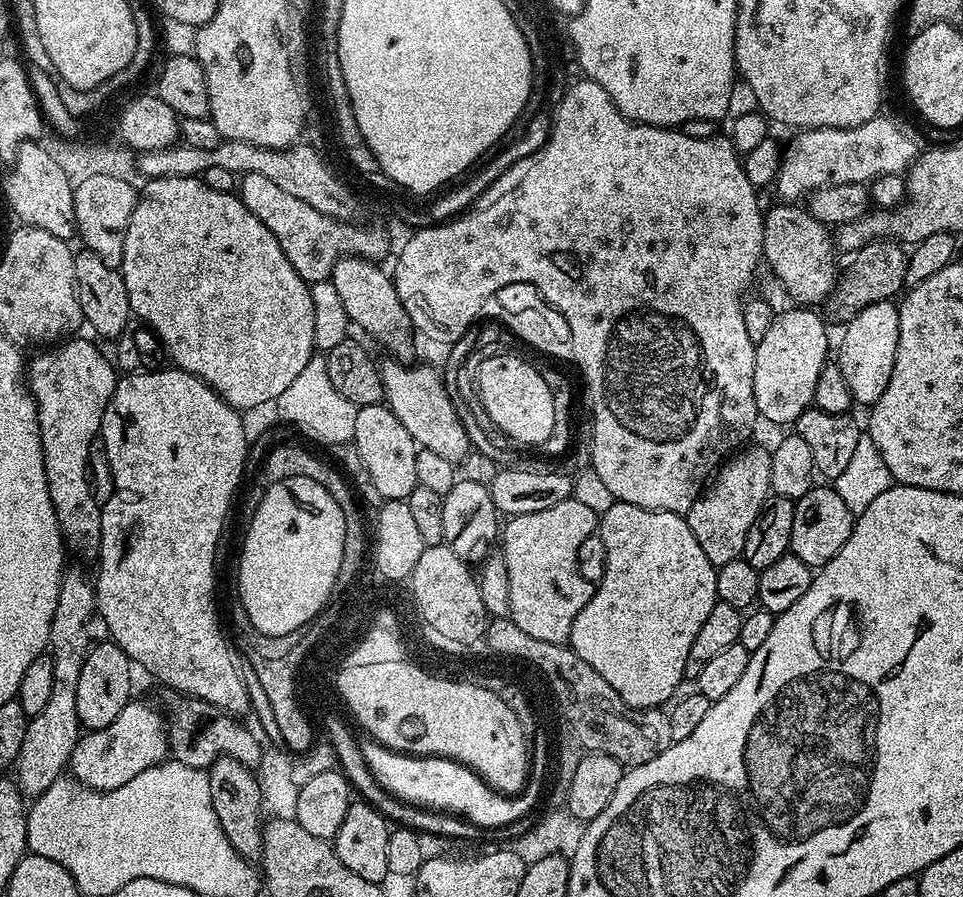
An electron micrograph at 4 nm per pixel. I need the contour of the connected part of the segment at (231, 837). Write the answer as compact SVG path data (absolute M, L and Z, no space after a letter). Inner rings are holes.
M220 756L207 771L210 782L211 805L218 815L223 833L240 856L247 860L259 859L263 848L263 807L259 784L253 769L232 756Z

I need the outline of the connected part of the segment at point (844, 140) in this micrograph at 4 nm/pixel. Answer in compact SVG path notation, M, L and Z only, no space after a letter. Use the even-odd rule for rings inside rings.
M881 114L862 126L853 128L810 128L800 130L783 149L780 168L776 171L774 191L784 202L800 202L827 184L863 184L882 174L904 174L912 167L918 147L895 124Z

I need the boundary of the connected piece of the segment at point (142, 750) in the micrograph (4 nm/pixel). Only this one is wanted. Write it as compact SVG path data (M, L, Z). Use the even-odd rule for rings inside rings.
M133 698L110 726L94 728L81 735L74 746L70 772L85 788L109 792L118 786L126 786L130 778L164 763L169 752L165 713L152 704L143 704L139 698Z

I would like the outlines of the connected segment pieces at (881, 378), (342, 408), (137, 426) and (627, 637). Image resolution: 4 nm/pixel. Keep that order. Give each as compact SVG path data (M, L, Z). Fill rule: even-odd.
M883 300L874 302L874 306L866 306L866 310L848 321L843 329L838 363L842 378L846 378L846 386L850 386L850 394L857 405L876 404L878 398L882 398L882 390L886 390L886 382L890 382L894 370L894 354L898 350L899 321L899 307L892 300Z
M314 354L310 362L306 362L302 374L282 390L282 394L274 402L274 409L284 424L295 427L305 441L313 440L316 444L331 446L334 444L352 444L354 438L354 418L357 404L350 398L342 398L338 390L334 390L334 382L330 382L328 357L324 354ZM308 439L308 440L307 440Z
M167 366L161 372L144 372L137 370L121 375L116 381L116 389L104 411L100 423L99 439L104 440L104 456L108 459L108 472L112 475L112 493L108 501L103 501L99 509L100 531L98 533L98 548L100 544L100 573L94 576L96 589L96 612L104 619L108 627L107 635L112 643L117 644L133 665L145 668L152 676L157 676L164 684L172 687L176 694L193 696L196 700L205 700L218 706L224 712L233 716L243 717L243 712L249 711L249 701L244 673L242 671L242 656L234 647L233 641L220 629L220 616L216 613L216 547L220 544L220 535L224 532L224 519L228 516L228 507L232 504L232 495L245 479L244 464L247 462L250 436L244 433L244 420L239 411L231 408L219 394L208 384L203 384L197 376L183 372L181 368Z
M615 502L599 517L598 535L601 542L604 543L602 575L595 585L590 602L586 602L586 606L582 606L578 618L574 618L570 646L576 651L578 658L582 658L582 662L594 666L594 670L598 670L598 674L602 674L602 678L606 678L606 682L610 682L610 686L614 686L614 690L618 690L618 698L622 698L622 702L635 708L660 708L667 705L681 691L681 689L679 690L680 683L685 683L686 654L690 654L690 646L698 635L698 630L702 630L702 622L706 622L710 610L714 610L717 602L717 565L712 564L710 558L706 558L702 546L698 546L698 538L694 538L694 530L690 530L687 519L678 512L651 512L649 508Z

